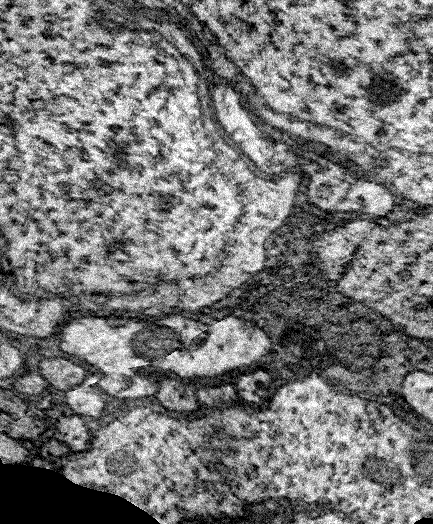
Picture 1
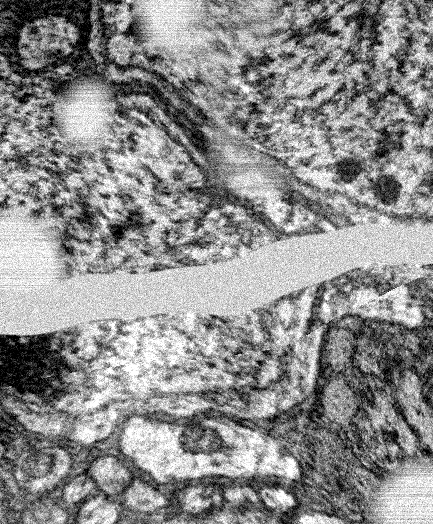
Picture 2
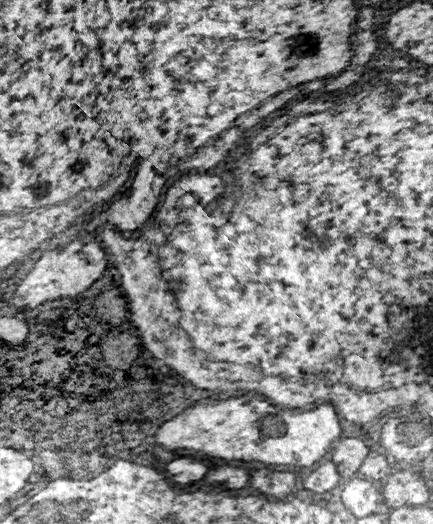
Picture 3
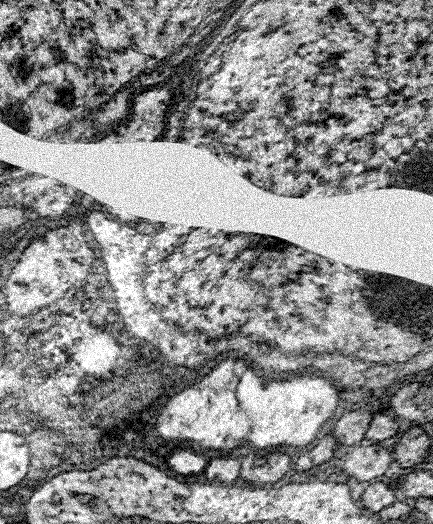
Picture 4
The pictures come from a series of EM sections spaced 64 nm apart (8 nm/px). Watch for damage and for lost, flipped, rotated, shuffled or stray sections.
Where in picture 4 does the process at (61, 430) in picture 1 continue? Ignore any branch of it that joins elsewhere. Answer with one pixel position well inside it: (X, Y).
(376, 497)

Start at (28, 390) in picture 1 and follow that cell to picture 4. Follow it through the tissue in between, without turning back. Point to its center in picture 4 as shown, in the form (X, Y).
(380, 429)

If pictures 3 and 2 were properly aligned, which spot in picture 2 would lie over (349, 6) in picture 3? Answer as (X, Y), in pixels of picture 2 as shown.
(108, 0)

